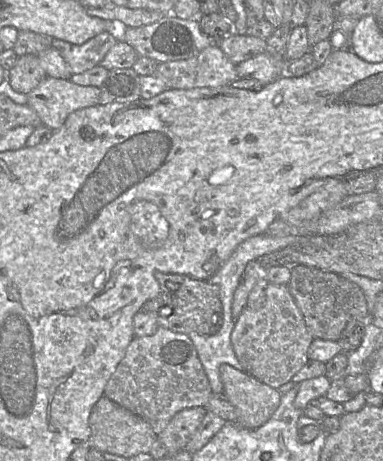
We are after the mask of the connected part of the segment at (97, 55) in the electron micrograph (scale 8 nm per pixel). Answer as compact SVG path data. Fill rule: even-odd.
M103 32L82 45L51 39L51 47L58 50L72 75L83 73L99 65L110 48L118 41L118 34Z

